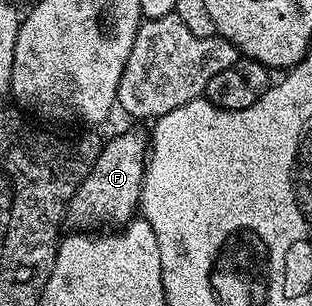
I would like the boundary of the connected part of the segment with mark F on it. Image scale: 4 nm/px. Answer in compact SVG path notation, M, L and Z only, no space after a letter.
M119 133L112 141L108 140L97 155L89 175L77 187L71 202L67 204L66 220L75 227L119 227L132 220L140 208L139 196L143 186L143 176L147 170L149 137L144 133Z

